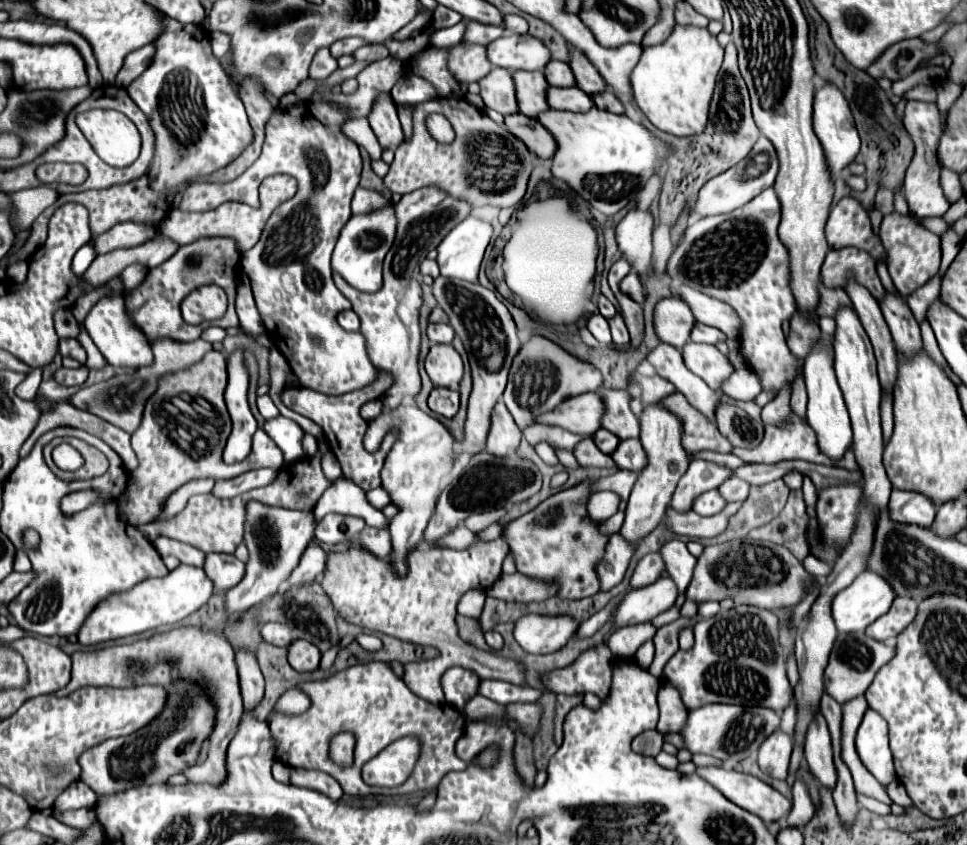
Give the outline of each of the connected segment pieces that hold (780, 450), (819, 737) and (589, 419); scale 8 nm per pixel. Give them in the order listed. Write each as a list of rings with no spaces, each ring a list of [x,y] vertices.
[[[791,414],[789,422],[783,428],[775,428],[775,426],[767,426],[765,428],[765,438],[763,442],[755,448],[755,450],[731,450],[731,454],[735,454],[737,458],[741,458],[745,464],[775,464],[775,462],[783,462],[783,460],[807,460],[807,462],[815,462],[815,464],[827,464],[827,466],[839,466],[839,468],[847,468],[847,470],[859,470],[855,458],[853,458],[853,450],[849,450],[843,460],[833,462],[831,458],[827,458],[825,454],[819,452],[817,448],[817,438],[815,432],[811,430],[811,426],[801,420],[797,414]]]
[[[821,714],[815,716],[807,730],[805,738],[805,760],[811,768],[811,774],[825,788],[835,788],[835,764],[831,752],[831,736],[827,730],[827,722]]]
[[[587,392],[563,400],[559,408],[551,412],[543,412],[543,416],[539,416],[539,420],[535,422],[559,426],[581,436],[591,436],[601,428],[601,414],[603,414],[601,396],[597,392]]]

